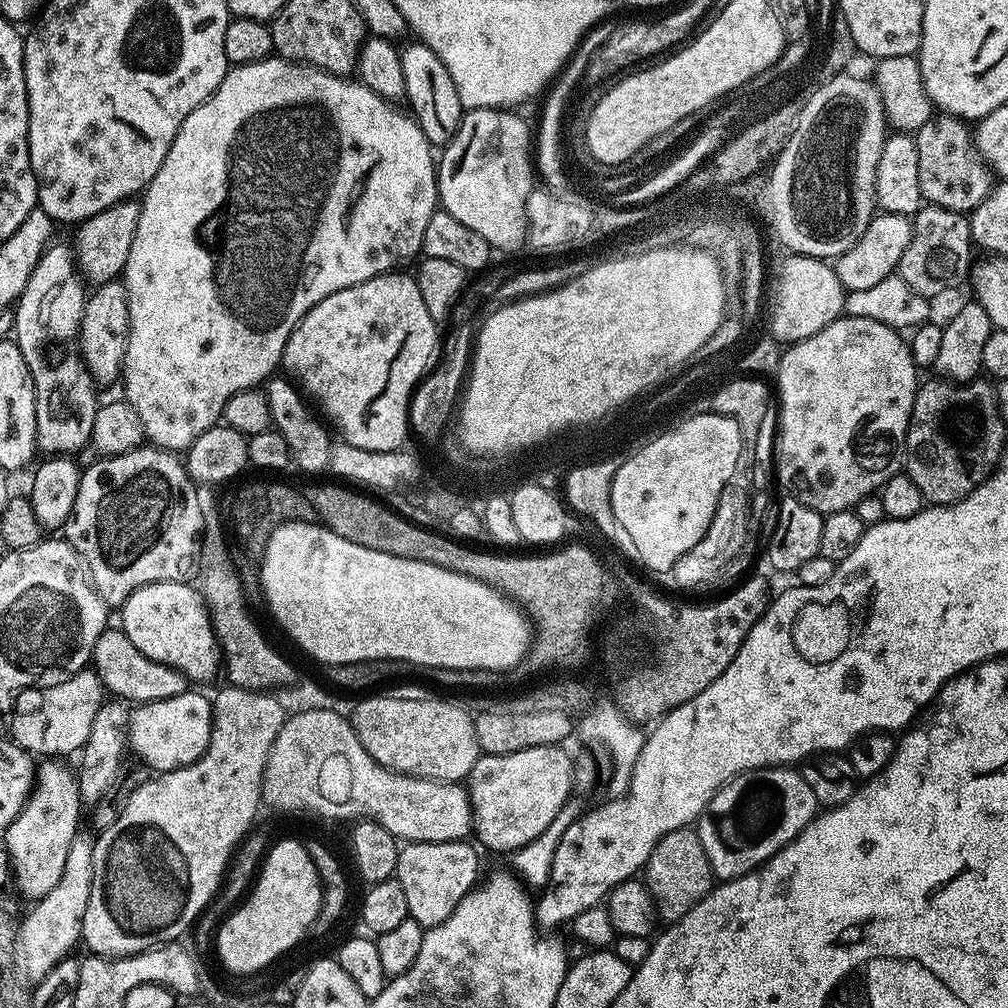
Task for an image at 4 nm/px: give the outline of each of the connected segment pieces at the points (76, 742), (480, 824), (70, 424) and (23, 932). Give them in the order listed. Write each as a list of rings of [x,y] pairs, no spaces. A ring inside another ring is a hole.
[[[92,670],[75,672],[52,688],[29,691],[11,713],[11,743],[36,758],[64,758],[60,756],[68,756],[71,752],[79,753],[90,738],[94,718],[105,700],[104,687]]]
[[[547,744],[518,750],[501,756],[481,755],[466,780],[468,799],[472,801],[472,827],[488,848],[496,852],[515,853],[528,844],[533,844],[546,829],[557,823],[560,811],[568,800],[572,788],[572,760],[563,752],[563,747]]]
[[[36,340],[28,344],[28,369],[36,383],[36,443],[44,454],[76,454],[89,447],[94,430],[94,418],[98,399],[92,390],[94,382],[88,375],[84,361],[73,354],[69,359],[52,360],[52,356],[40,356]]]
[[[77,839],[70,854],[66,854],[66,866],[58,886],[50,890],[40,900],[31,905],[28,917],[19,921],[16,937],[12,946],[12,961],[19,975],[24,976],[29,984],[41,984],[51,971],[59,967],[69,955],[68,952],[81,939],[80,922],[86,914],[88,886],[92,881],[92,844]]]

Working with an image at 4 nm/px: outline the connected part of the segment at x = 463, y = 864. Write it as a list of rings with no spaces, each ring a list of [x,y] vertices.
[[[464,840],[450,842],[408,842],[400,849],[400,857],[396,863],[394,879],[406,893],[406,906],[411,919],[414,919],[424,929],[433,928],[450,914],[466,898],[471,888],[476,887],[481,879],[480,856]]]

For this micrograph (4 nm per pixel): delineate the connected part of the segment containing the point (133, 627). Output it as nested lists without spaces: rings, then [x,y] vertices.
[[[188,582],[148,584],[122,605],[122,630],[147,660],[175,669],[189,681],[204,684],[222,668],[222,649],[203,596]]]

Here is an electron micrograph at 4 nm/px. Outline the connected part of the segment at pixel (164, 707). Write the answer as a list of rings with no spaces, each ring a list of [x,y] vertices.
[[[186,690],[174,698],[155,700],[133,709],[126,724],[126,740],[127,743],[128,740],[132,743],[133,750],[153,768],[153,773],[189,768],[195,760],[204,757],[212,733],[212,700],[209,697]]]

